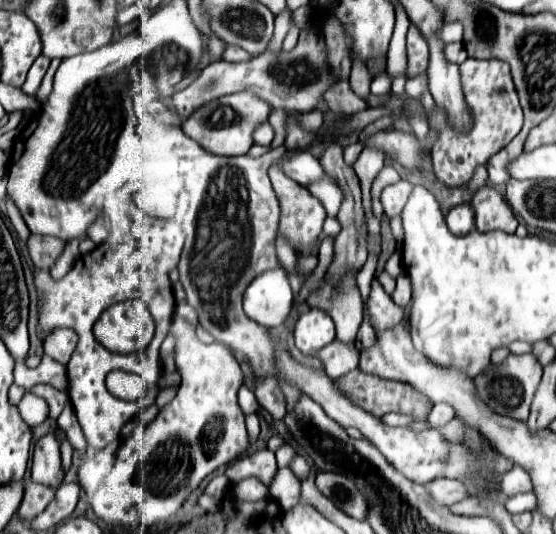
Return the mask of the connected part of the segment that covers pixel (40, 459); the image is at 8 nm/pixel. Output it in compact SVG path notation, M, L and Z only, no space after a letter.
M47 434L35 444L31 482L37 482L37 484L57 490L59 484L63 482L63 478L65 478L65 470L61 466L59 442L55 440L53 434Z

